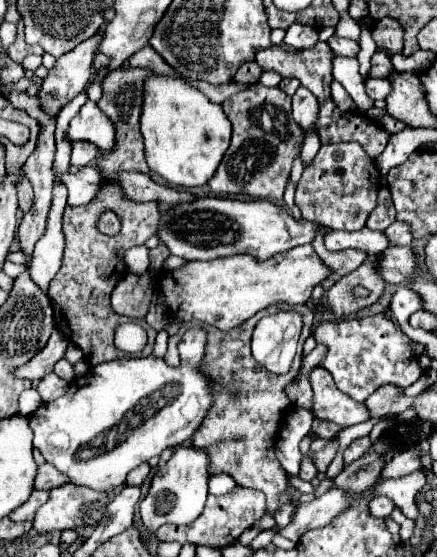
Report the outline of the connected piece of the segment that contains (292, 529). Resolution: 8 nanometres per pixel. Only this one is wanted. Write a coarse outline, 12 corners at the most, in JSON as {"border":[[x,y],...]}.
{"border":[[331,489],[319,499],[299,503],[291,523],[273,529],[297,541],[323,527],[353,499]]}

